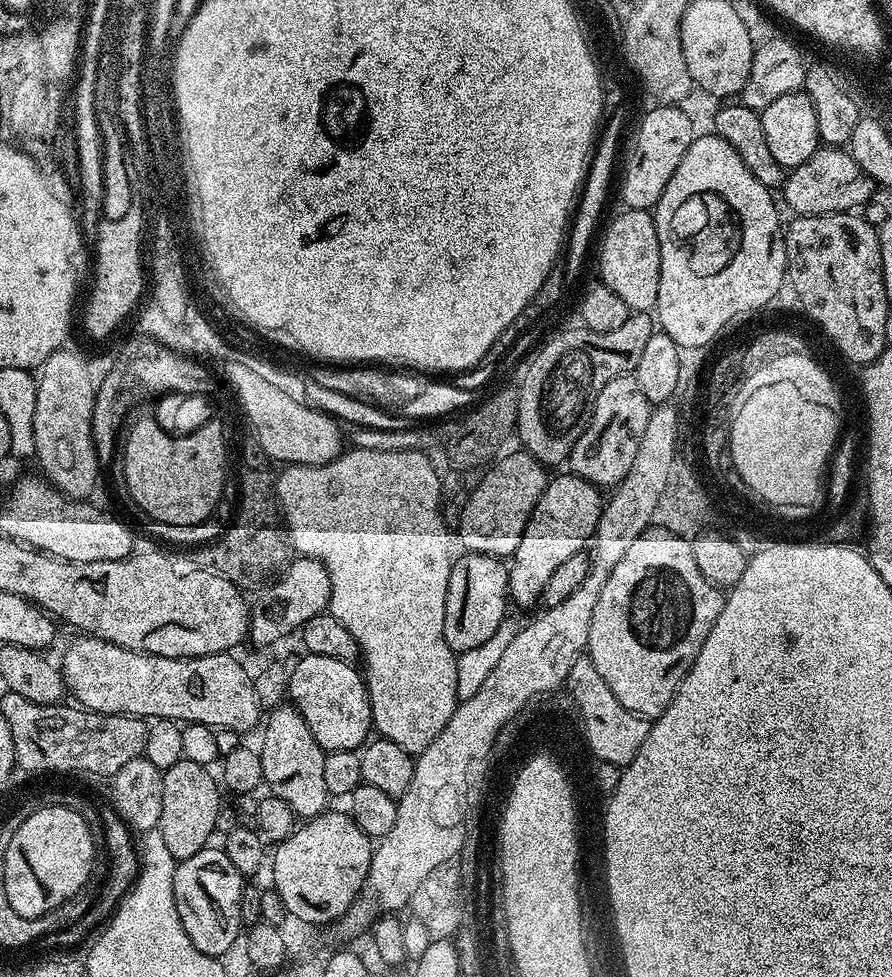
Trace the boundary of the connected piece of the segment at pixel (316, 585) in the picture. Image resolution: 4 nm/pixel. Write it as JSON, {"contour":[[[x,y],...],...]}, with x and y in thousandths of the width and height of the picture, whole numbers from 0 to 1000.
{"contour":[[[333,568],[299,600],[290,603],[291,611],[280,618],[278,651],[287,659],[307,659],[317,651],[341,642],[348,633],[368,626],[370,592],[365,579],[353,569]]]}

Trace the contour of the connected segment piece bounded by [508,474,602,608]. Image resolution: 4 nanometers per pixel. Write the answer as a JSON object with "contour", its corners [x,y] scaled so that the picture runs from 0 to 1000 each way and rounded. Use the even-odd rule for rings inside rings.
{"contour":[[[645,485],[622,487],[615,490],[608,510],[599,518],[587,548],[583,550],[578,564],[570,577],[570,608],[575,619],[592,622],[604,615],[617,588],[635,575],[645,565],[651,564],[668,545],[675,523],[674,501]]]}

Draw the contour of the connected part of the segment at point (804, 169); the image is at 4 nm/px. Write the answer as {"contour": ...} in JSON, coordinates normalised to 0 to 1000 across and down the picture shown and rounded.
{"contour":[[[922,149],[904,166],[887,173],[877,189],[878,197],[879,205],[890,215],[889,218],[919,220],[955,217],[969,212],[979,204],[982,188],[965,174],[952,155],[939,149]]]}

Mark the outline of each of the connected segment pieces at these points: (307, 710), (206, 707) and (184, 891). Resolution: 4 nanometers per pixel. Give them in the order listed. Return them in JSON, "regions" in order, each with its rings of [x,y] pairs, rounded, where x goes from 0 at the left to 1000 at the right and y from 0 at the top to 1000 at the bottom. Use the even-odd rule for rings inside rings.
{"regions":[[[[344,669],[337,672],[323,689],[322,715],[336,728],[343,743],[348,743],[348,751],[364,771],[402,767],[414,756],[413,749],[418,748],[415,714],[405,685],[379,673]]],[[[90,649],[85,652],[86,655],[72,667],[72,699],[75,707],[85,711],[84,720],[100,729],[234,741],[237,745],[257,745],[260,749],[278,749],[287,740],[287,744],[293,740],[294,726],[284,693],[280,688],[278,692],[277,686],[263,676],[263,670],[191,673],[148,666],[105,651]]],[[[234,866],[213,878],[201,881],[195,895],[195,919],[200,936],[213,964],[226,976],[250,980],[250,974],[260,970],[260,965],[271,958],[269,944],[269,920],[276,901],[246,867]]]]}

